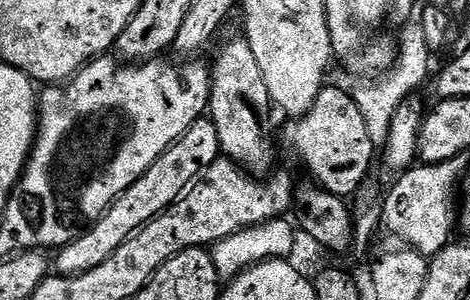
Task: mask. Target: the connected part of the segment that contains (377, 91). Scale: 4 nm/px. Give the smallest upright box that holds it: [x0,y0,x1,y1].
[352,21,431,147]

